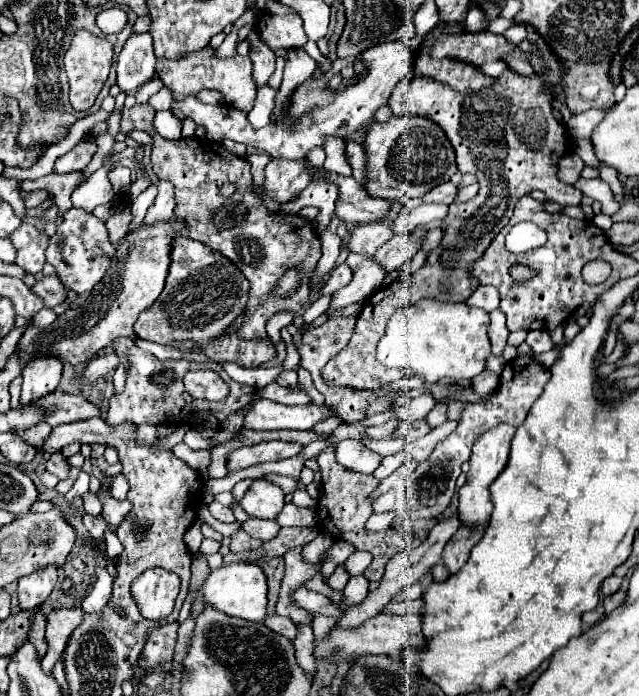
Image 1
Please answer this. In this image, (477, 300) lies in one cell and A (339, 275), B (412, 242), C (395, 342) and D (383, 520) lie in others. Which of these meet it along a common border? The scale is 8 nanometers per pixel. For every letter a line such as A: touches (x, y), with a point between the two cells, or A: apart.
A: apart
B: apart
C: touches (476, 307)
D: apart

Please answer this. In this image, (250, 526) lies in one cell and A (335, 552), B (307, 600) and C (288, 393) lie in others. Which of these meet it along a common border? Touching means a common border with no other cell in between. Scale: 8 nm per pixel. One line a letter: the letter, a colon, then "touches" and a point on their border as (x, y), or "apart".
A: apart
B: apart
C: apart

